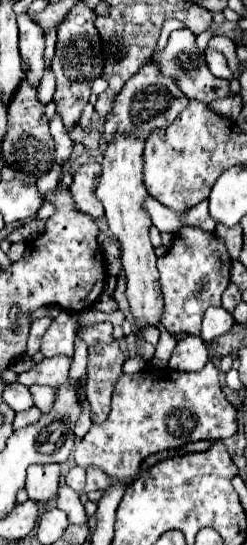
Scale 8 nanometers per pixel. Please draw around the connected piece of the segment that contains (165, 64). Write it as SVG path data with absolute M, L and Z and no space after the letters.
M181 29L181 31L173 31L169 35L169 43L163 51L155 53L153 59L159 63L161 71L165 75L171 75L175 79L175 83L179 85L179 89L189 97L189 99L199 99L203 103L211 103L215 99L221 99L221 97L229 97L231 91L229 91L229 83L227 79L219 79L215 75L209 73L207 65L205 65L205 57L203 57L203 51L197 49L195 45L195 35L189 31L189 29Z

